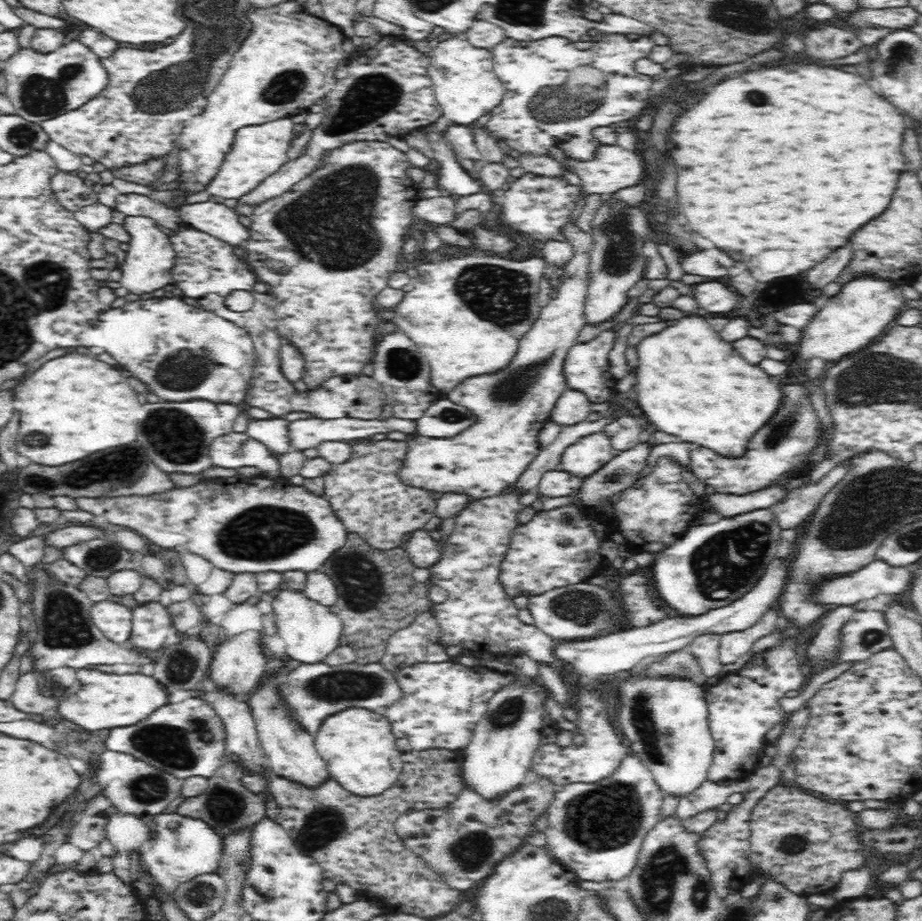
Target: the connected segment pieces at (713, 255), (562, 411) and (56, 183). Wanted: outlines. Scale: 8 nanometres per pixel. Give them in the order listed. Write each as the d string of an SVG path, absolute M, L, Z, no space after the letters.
M718 248L696 250L682 260L686 274L696 274L696 276L704 276L704 278L728 276L728 270L734 264L736 262L730 256L726 256L726 252L722 252Z
M568 389L560 396L550 416L550 421L560 426L570 426L586 421L590 414L590 400L580 389Z
M56 171L50 177L50 188L62 208L73 213L97 201L98 194L78 175Z

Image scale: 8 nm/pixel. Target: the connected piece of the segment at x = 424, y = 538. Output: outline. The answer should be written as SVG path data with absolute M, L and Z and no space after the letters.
M418 529L412 532L411 538L402 544L409 561L418 568L429 569L441 557L442 547L434 540L429 531Z

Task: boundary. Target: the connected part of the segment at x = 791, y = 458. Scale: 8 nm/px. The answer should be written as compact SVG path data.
M796 384L796 386L786 386L786 404L782 406L782 412L774 418L772 424L764 426L758 436L752 440L752 450L746 452L746 456L738 460L726 460L718 458L714 452L706 448L690 451L689 469L696 478L700 478L706 485L712 484L718 492L752 492L762 488L764 484L770 484L784 474L808 473L810 469L801 466L801 460L805 454L815 445L817 441L817 430L819 425L815 411L810 405L810 395L806 386Z

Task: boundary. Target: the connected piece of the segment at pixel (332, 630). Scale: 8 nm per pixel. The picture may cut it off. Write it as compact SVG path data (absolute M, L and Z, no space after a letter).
M278 590L274 594L272 613L276 616L277 633L284 642L286 659L296 660L302 664L323 663L324 659L340 646L343 623L329 607L308 600L303 591Z

